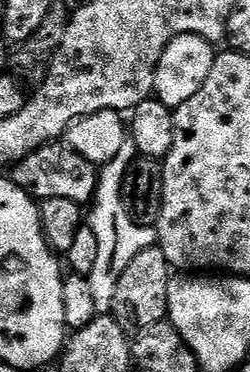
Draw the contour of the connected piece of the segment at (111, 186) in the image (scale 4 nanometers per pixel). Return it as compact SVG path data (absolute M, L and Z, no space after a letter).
M124 157L111 158L104 167L101 166L96 194L92 201L92 215L88 217L89 228L96 235L97 247L94 251L94 265L92 267L92 277L87 280L91 289L95 308L106 308L113 302L115 284L119 281L120 275L132 259L146 249L153 248L158 241L157 232L136 231L130 224L129 208L122 197L123 177L129 169L129 160Z

